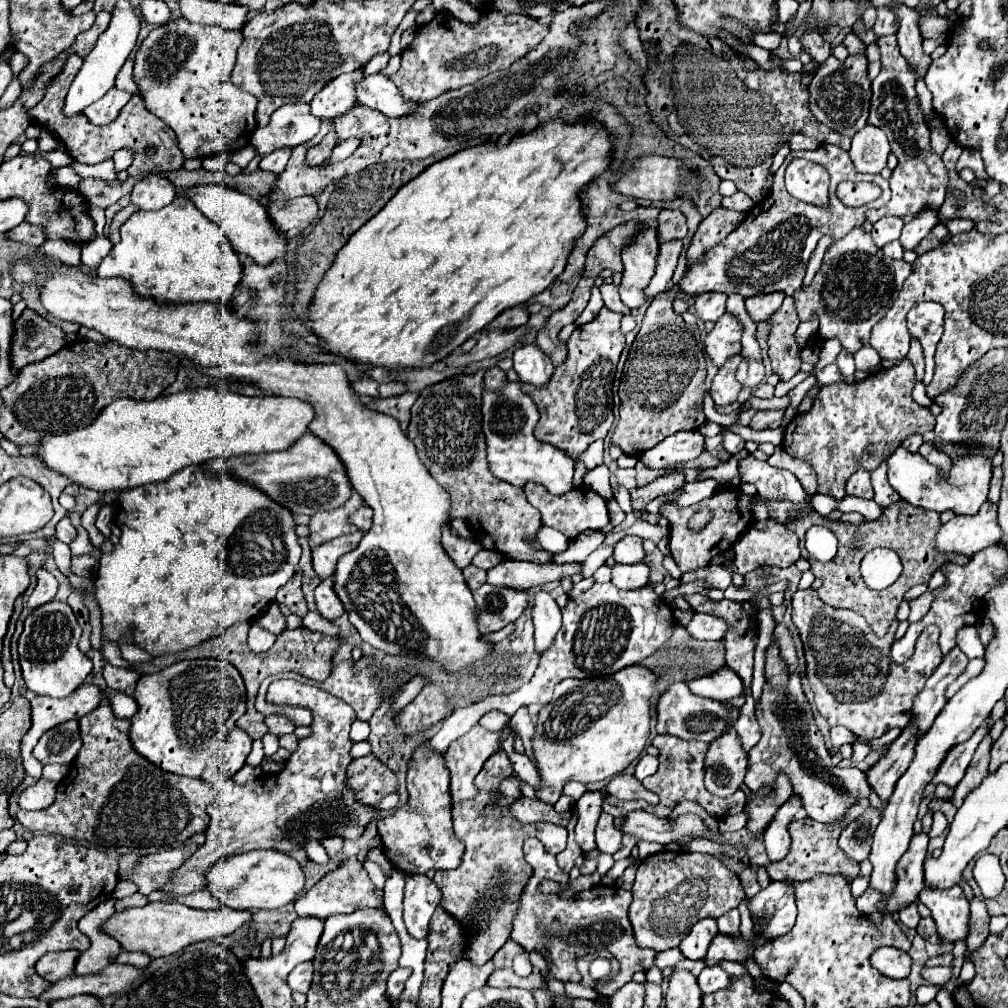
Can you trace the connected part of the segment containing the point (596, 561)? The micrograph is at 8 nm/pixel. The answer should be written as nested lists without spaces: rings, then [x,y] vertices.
[[[600,546],[598,550],[594,550],[586,560],[584,560],[584,568],[582,568],[582,578],[588,578],[594,574],[596,568],[600,568],[600,564],[604,564],[604,560],[612,554],[612,546]]]

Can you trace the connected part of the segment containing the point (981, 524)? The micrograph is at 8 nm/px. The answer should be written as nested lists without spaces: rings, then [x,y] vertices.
[[[986,500],[978,514],[958,514],[948,520],[936,536],[936,548],[940,552],[960,552],[974,556],[978,550],[998,544],[1002,538],[1002,528],[998,524],[996,508],[998,506],[994,502]]]

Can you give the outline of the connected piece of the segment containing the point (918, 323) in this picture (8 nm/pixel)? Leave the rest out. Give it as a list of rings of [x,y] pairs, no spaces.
[[[920,302],[908,312],[908,330],[910,336],[918,338],[924,348],[926,374],[924,384],[930,384],[934,378],[934,352],[938,338],[944,332],[944,308],[938,302]]]

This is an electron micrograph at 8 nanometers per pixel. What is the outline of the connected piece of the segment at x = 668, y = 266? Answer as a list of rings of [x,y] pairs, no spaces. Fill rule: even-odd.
[[[670,240],[670,242],[664,242],[660,246],[658,268],[656,268],[656,274],[654,274],[652,282],[646,288],[646,294],[650,298],[654,298],[658,292],[668,288],[668,284],[672,280],[672,274],[676,270],[676,262],[678,262],[680,252],[682,252],[682,240]]]

